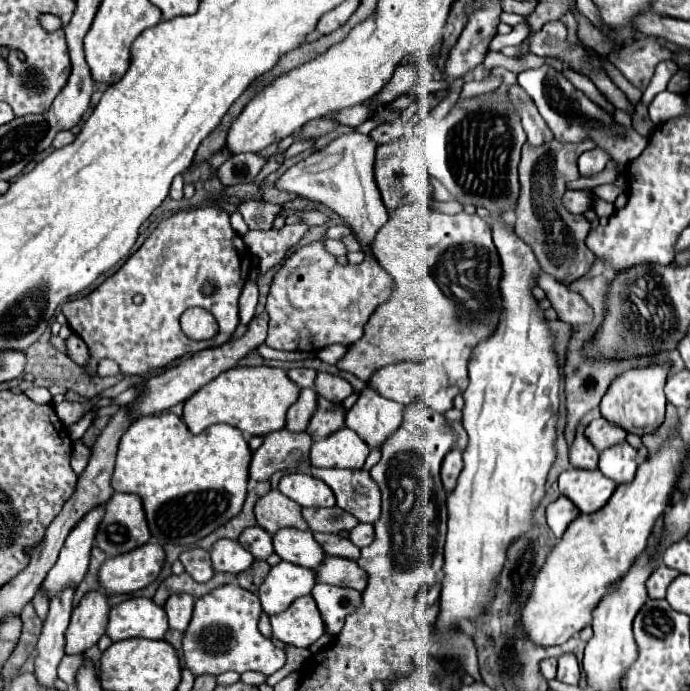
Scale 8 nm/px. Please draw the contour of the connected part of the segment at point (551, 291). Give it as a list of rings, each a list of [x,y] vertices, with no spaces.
[[[546,272],[538,274],[536,284],[546,292],[548,300],[552,302],[552,308],[556,310],[558,320],[568,322],[568,324],[584,324],[584,322],[592,320],[590,306],[586,306],[584,300],[576,292],[572,292],[566,286],[562,286],[560,282],[556,282],[550,274],[546,274]]]

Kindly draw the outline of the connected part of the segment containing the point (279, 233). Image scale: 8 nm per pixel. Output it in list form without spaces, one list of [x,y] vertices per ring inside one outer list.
[[[296,222],[286,224],[280,230],[268,230],[268,232],[250,230],[242,238],[250,248],[250,252],[260,258],[258,264],[260,274],[266,274],[272,266],[280,264],[288,256],[288,252],[304,238],[308,228],[310,226],[306,222]]]

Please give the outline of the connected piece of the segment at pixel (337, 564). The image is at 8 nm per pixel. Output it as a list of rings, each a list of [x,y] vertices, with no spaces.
[[[326,556],[322,566],[318,566],[316,580],[332,586],[352,588],[358,592],[366,588],[366,572],[362,572],[362,568],[356,566],[354,560],[344,560],[334,556]]]

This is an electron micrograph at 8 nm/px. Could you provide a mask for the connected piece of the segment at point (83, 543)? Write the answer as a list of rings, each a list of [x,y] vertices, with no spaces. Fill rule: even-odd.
[[[100,506],[98,510],[90,510],[78,526],[68,534],[68,540],[64,542],[64,548],[58,556],[58,562],[52,566],[48,572],[42,588],[48,592],[48,596],[64,590],[66,586],[78,586],[88,570],[88,560],[90,560],[90,548],[94,544],[96,528],[104,516],[104,508]]]

